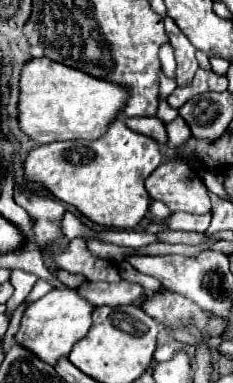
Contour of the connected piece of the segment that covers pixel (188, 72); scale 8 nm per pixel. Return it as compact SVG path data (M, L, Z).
M164 17L166 25L166 35L170 37L170 45L174 47L176 55L176 85L188 85L198 71L198 61L196 61L196 49L192 43L184 37L184 33L178 29L178 25L172 21L172 17Z

